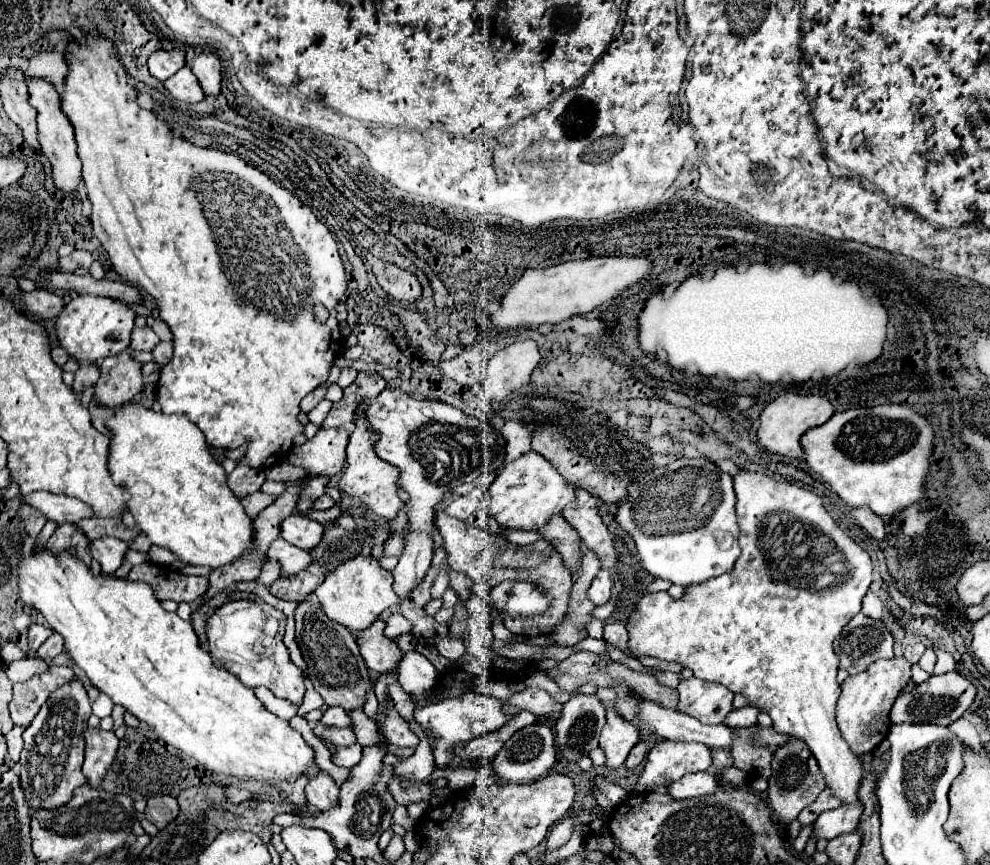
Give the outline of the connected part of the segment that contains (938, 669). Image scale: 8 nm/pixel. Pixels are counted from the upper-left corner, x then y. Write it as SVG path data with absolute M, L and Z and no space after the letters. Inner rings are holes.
M935 648L935 654L937 654L937 664L935 664L933 674L943 674L943 672L955 670L955 660L953 660L953 656L947 650Z

